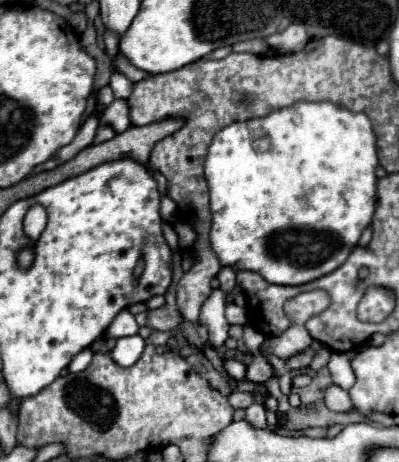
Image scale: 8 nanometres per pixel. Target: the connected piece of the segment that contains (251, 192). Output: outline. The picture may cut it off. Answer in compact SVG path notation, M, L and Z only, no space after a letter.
M295 102L287 108L279 108L269 112L263 118L249 118L245 122L233 122L225 128L221 128L213 142L209 144L207 156L205 156L205 178L209 182L209 194L211 194L211 214L213 214L213 226L209 234L209 242L213 252L217 254L219 262L223 266L231 266L233 270L251 270L261 274L269 284L281 284L281 286L299 286L313 282L325 274L331 274L339 266L345 264L353 248L357 246L363 230L371 226L375 210L377 210L377 170L379 158L377 158L377 136L373 132L371 120L365 114L355 114L335 102Z

